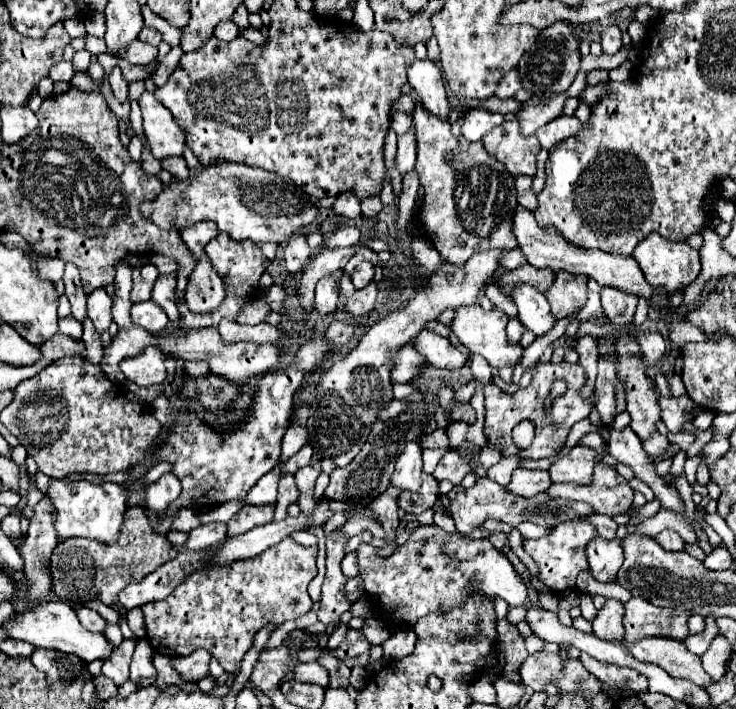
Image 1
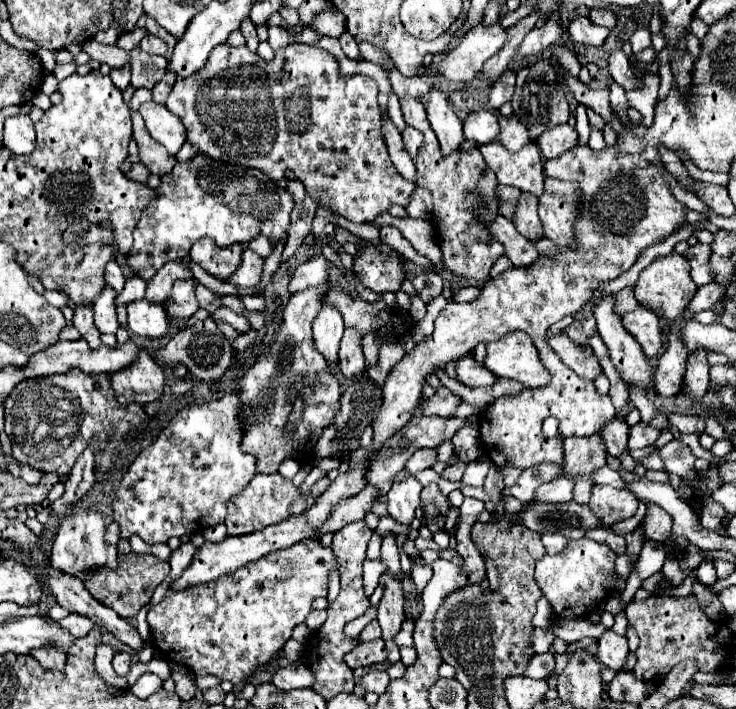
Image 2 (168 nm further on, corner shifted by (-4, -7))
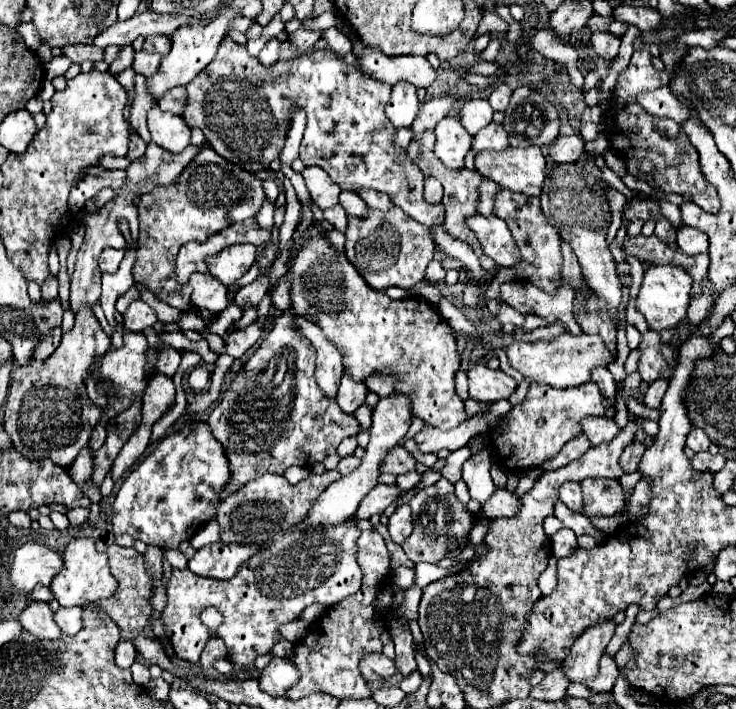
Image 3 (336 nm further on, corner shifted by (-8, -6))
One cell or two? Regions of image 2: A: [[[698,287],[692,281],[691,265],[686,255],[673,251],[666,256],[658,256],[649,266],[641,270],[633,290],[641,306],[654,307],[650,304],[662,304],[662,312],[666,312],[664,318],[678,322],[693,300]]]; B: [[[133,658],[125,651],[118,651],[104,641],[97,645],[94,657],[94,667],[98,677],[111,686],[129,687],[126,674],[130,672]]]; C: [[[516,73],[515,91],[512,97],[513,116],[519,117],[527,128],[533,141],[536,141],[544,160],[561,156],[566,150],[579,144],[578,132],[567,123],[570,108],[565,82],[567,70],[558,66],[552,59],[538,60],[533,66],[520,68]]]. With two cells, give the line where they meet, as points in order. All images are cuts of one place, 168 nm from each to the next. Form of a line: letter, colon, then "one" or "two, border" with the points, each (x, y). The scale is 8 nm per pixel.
A: one
B: two, border (116, 653), (111, 660), (111, 666), (119, 675), (124, 677)
C: two, border (566, 123), (560, 123), (547, 128), (536, 140)

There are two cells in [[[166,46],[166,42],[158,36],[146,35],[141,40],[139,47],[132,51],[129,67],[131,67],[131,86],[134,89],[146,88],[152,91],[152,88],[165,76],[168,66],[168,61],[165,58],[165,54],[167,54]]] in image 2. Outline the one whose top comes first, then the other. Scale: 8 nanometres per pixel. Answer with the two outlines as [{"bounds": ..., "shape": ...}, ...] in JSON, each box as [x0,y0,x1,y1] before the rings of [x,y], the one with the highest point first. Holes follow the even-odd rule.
[{"bounds":[139,35,167,56],"shape":[[[146,35],[146,37],[141,40],[139,47],[140,51],[147,54],[161,55],[165,56],[167,54],[166,42],[154,35]]]},{"bounds":[131,47,168,89],"shape":[[[136,47],[132,51],[131,67],[131,86],[134,89],[152,88],[162,80],[167,71],[168,61],[165,56],[147,54]]]}]

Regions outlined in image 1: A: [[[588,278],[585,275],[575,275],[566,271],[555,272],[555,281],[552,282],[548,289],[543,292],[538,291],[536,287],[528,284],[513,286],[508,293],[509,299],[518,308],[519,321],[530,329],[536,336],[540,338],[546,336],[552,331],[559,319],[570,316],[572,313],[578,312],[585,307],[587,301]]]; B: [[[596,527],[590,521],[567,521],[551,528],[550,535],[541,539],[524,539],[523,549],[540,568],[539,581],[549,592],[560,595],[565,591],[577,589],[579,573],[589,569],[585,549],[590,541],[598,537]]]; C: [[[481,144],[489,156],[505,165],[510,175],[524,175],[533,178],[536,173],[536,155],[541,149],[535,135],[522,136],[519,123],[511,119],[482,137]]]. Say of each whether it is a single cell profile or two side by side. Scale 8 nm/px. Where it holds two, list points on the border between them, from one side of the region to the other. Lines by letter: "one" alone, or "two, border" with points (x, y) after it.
A: two, border (543, 291), (550, 305), (550, 311), (558, 319)
B: one
C: one

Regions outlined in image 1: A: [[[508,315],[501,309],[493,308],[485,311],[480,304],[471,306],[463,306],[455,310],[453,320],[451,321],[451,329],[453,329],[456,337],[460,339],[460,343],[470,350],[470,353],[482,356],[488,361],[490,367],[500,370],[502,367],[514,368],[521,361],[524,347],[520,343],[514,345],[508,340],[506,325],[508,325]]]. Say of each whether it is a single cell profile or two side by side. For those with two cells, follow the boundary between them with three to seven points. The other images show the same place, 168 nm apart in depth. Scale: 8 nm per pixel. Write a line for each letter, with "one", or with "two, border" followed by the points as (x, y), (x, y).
A: one

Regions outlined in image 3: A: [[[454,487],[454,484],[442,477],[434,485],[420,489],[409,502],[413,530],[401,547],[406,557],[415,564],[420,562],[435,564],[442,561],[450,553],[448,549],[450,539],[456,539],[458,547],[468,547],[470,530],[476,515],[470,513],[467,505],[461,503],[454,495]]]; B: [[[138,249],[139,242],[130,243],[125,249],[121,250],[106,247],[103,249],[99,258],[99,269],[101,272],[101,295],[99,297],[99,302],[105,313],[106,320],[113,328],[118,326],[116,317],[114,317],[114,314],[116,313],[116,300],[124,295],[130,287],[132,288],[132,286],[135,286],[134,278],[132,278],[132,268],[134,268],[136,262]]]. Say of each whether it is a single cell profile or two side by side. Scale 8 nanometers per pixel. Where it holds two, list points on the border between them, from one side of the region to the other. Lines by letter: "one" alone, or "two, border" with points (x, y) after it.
A: one
B: two, border (125, 249), (117, 267), (112, 271), (101, 273)

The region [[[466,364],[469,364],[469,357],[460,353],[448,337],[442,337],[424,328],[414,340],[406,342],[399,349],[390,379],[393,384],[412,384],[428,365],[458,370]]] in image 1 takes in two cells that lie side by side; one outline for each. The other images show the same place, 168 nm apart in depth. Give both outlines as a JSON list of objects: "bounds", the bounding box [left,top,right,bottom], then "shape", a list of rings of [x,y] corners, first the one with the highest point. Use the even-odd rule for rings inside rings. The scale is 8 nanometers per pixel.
[{"bounds":[413,328,469,370],"shape":[[[426,328],[413,340],[416,351],[433,367],[458,370],[469,364],[469,357],[460,353],[448,337],[442,337]]]},{"bounds":[390,340,428,384],"shape":[[[413,340],[406,342],[397,353],[397,360],[390,373],[391,383],[412,384],[428,366],[427,359],[416,351]]]}]

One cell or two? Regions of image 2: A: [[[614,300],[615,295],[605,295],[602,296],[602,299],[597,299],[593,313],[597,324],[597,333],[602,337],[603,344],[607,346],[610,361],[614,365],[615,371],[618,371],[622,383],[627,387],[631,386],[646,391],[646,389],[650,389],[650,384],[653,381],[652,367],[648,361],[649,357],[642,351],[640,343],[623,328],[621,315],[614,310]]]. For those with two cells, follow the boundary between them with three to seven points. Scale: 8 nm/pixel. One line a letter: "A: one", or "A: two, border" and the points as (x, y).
A: one

